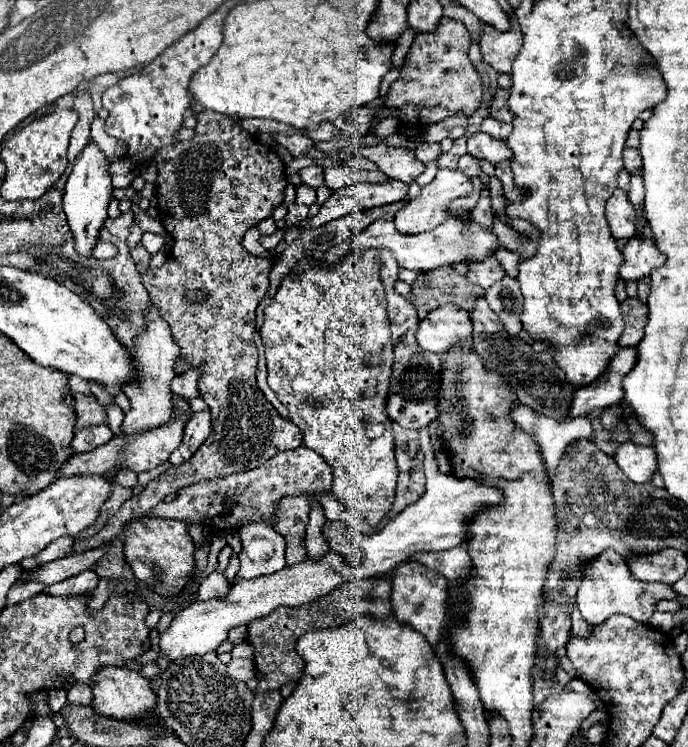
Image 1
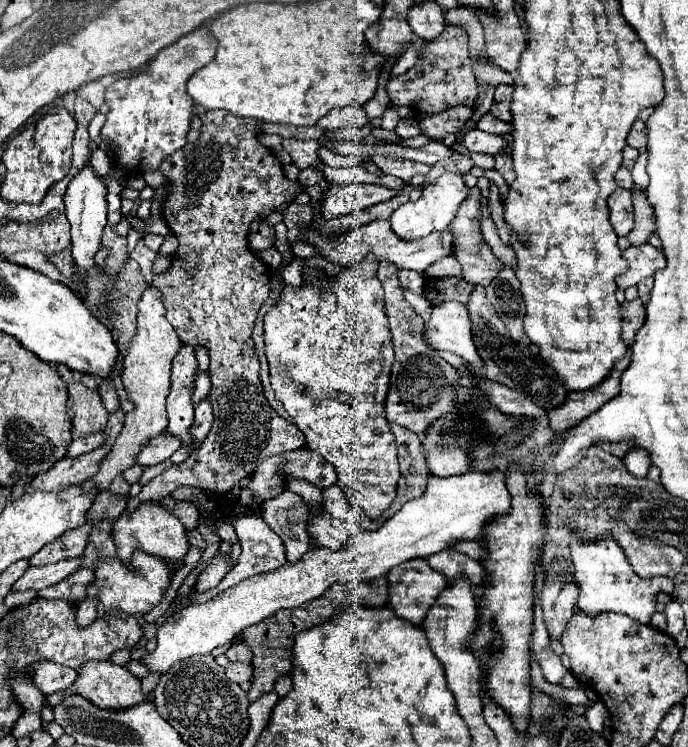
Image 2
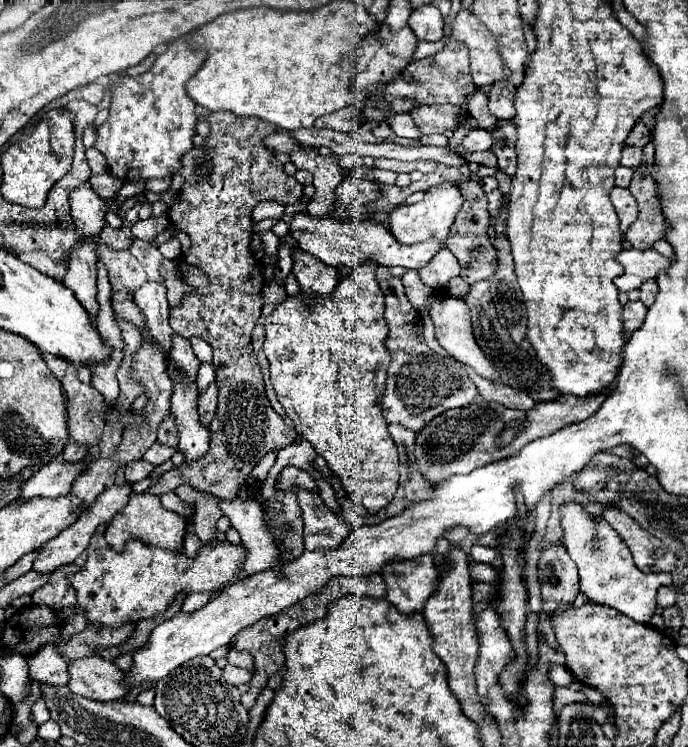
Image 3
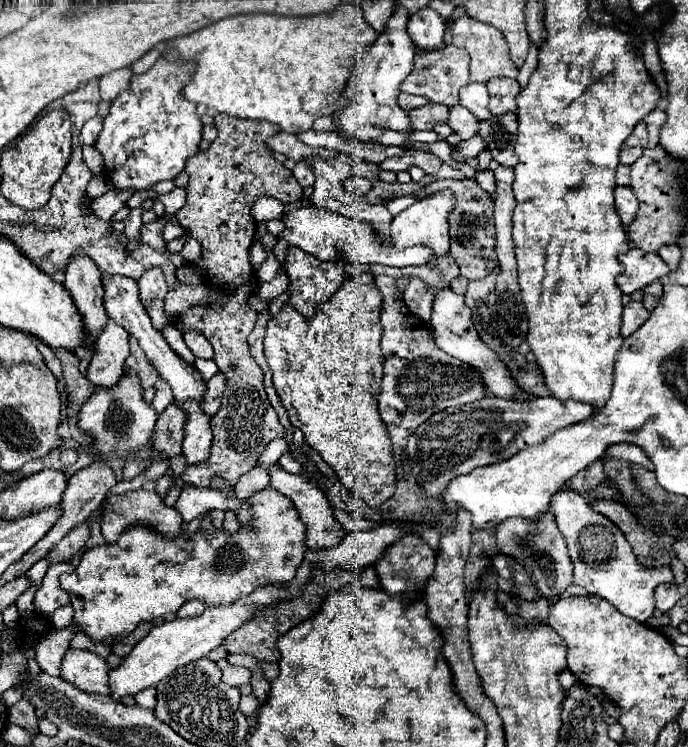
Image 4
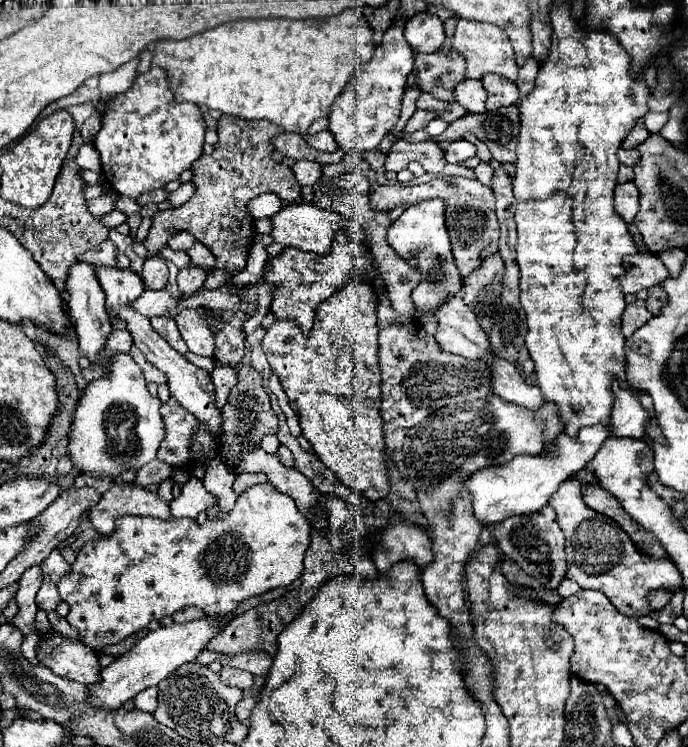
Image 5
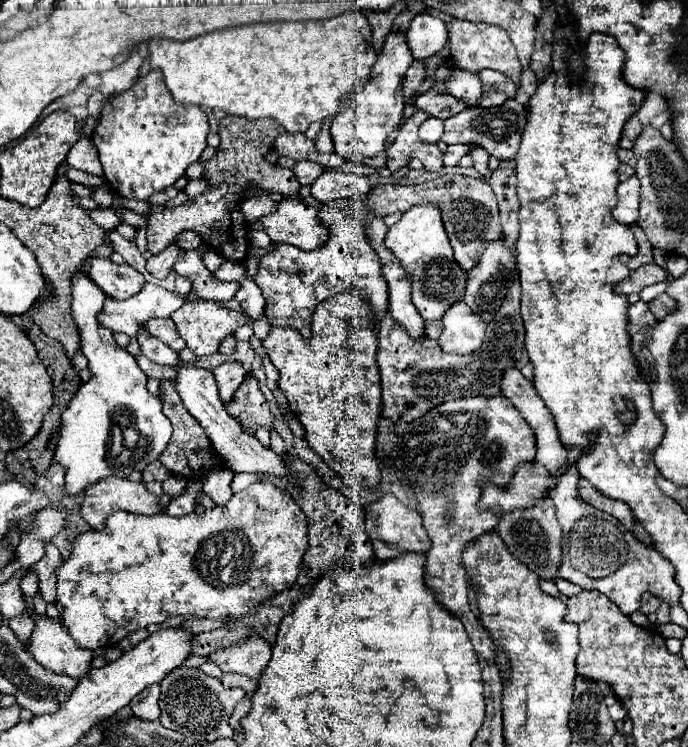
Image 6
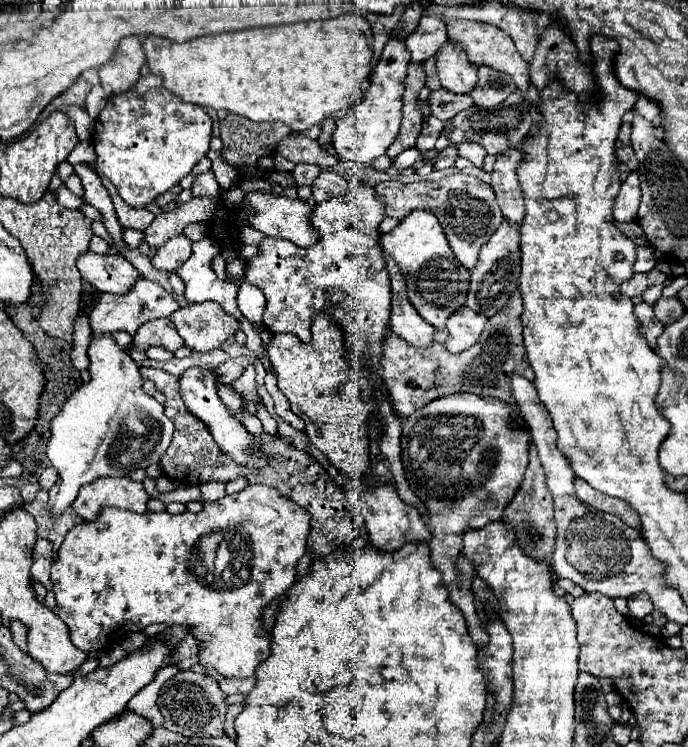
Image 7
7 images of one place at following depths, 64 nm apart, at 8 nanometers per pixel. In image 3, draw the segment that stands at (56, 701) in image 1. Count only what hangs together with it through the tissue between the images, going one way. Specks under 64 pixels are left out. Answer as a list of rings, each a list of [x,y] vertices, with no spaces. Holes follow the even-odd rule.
[[[100,656],[74,660],[74,664],[70,662],[68,672],[68,688],[90,700],[122,702],[130,692],[130,686],[124,682],[124,672]]]

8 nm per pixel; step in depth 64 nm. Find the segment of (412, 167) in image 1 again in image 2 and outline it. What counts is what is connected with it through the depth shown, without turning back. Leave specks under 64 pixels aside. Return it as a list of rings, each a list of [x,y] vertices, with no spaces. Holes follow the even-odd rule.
[[[374,162],[382,172],[392,174],[396,178],[402,178],[406,184],[410,182],[412,176],[416,174],[428,174],[430,166],[418,164],[418,162]]]

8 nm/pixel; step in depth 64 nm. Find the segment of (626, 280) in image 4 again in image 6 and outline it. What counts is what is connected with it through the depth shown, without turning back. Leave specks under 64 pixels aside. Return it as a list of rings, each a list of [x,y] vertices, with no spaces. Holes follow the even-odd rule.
[[[642,264],[640,268],[636,268],[634,272],[630,272],[628,278],[624,278],[620,284],[618,284],[618,290],[624,292],[624,294],[632,294],[632,292],[640,292],[642,288],[650,286],[650,284],[656,284],[656,282],[662,282],[668,278],[668,272],[658,266],[658,264]]]

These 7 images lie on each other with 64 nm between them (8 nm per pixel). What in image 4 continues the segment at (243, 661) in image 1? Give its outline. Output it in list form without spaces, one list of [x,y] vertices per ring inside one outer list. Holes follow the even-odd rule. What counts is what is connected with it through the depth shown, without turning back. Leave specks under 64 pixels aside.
[[[226,666],[224,670],[222,670],[222,680],[226,682],[226,684],[230,684],[230,686],[236,686],[236,688],[240,688],[240,686],[244,686],[244,684],[250,684],[250,670],[246,670],[246,668],[240,668],[240,666]]]

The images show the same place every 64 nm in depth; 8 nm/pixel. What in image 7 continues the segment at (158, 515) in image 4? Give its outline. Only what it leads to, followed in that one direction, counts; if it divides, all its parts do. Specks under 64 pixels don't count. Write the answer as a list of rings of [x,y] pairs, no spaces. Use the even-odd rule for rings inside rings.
[[[128,476],[126,478],[100,478],[80,488],[80,494],[74,500],[72,508],[76,510],[78,516],[92,522],[108,506],[144,514],[148,512],[148,500],[150,496],[146,496],[144,486],[140,482],[130,480]]]

